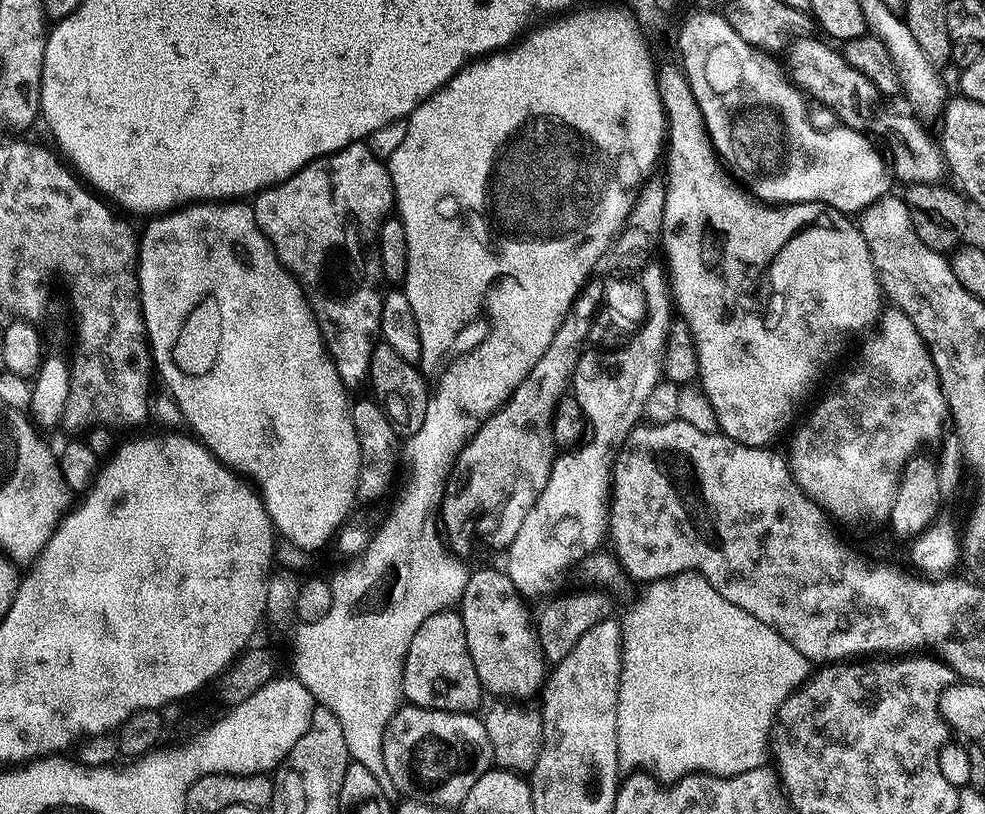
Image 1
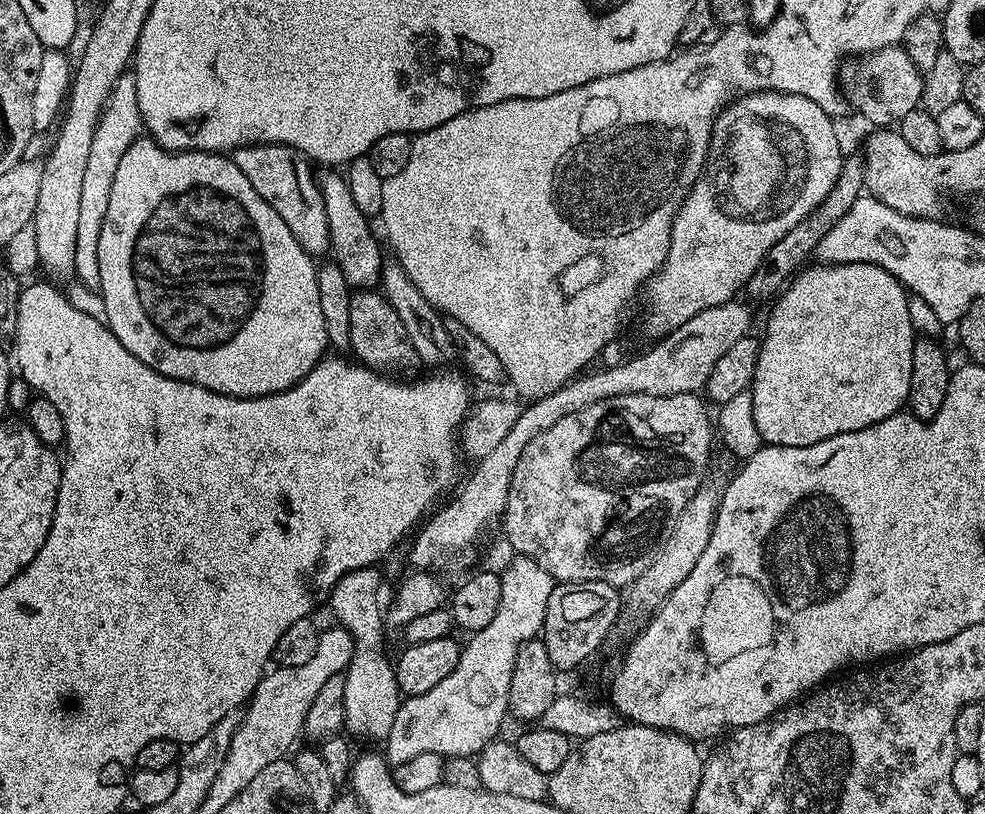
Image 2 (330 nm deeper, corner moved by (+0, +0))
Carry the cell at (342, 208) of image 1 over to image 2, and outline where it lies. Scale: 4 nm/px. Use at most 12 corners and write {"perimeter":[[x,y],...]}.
{"perimeter":[[285,144],[231,153],[290,234],[320,258],[330,248],[313,165]]}

